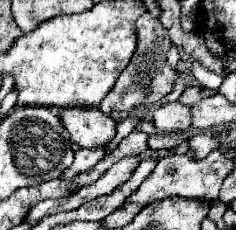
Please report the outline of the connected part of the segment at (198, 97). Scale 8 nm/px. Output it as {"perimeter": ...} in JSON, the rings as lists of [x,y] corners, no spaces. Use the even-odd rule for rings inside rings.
{"perimeter":[[[188,87],[188,89],[182,93],[180,103],[184,103],[184,105],[196,105],[196,103],[200,103],[200,101],[206,97],[206,93],[208,93],[208,91],[204,91],[202,87]]]}

